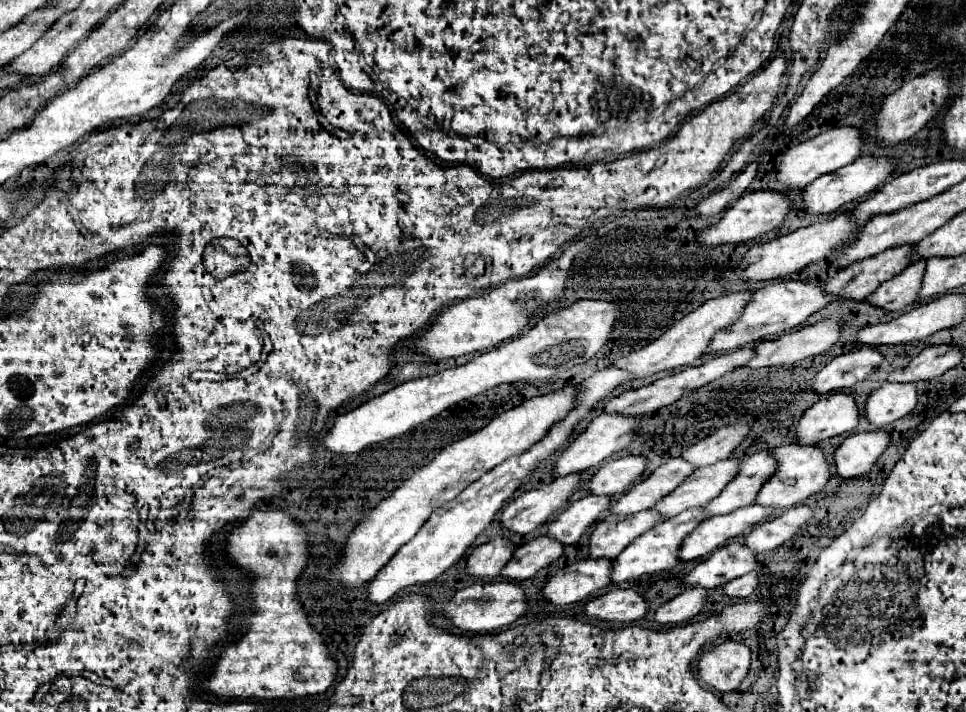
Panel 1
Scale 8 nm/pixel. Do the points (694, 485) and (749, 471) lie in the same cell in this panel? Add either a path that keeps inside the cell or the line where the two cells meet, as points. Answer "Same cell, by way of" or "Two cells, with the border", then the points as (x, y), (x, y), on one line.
Two cells, with the border (710, 502), (720, 495), (724, 487), (727, 487), (728, 483), (732, 482), (732, 479), (736, 478), (738, 471), (740, 471), (740, 457)

